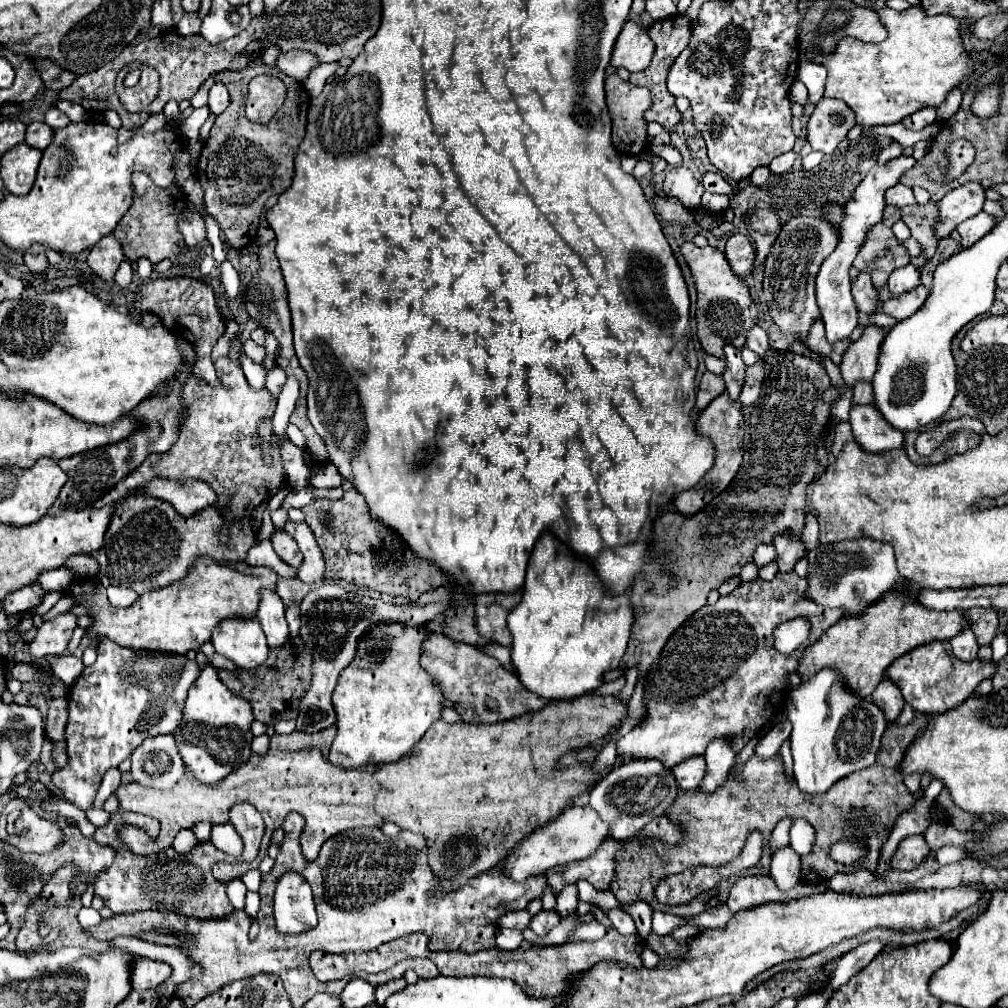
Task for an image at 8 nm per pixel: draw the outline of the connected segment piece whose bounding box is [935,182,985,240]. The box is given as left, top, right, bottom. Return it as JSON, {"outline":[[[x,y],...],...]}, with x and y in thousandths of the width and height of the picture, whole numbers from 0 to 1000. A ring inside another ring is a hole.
{"outline":[[[969,181],[953,183],[951,187],[939,190],[932,200],[932,214],[928,224],[928,236],[939,236],[955,218],[971,212],[977,200],[977,187]]]}

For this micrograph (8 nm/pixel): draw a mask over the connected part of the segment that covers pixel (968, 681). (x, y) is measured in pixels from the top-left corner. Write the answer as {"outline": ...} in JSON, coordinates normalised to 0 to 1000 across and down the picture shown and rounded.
{"outline":[[[924,637],[890,653],[880,663],[880,671],[892,681],[898,696],[904,698],[908,704],[918,708],[934,708],[961,692],[973,675],[985,671],[985,665],[985,657],[953,657],[943,649],[941,637]]]}

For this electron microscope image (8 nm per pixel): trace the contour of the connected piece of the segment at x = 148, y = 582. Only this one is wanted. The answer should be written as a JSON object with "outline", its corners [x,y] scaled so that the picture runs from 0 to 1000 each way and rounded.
{"outline":[[[128,492],[114,500],[102,544],[90,552],[98,558],[98,567],[104,569],[112,581],[124,581],[136,589],[144,589],[180,575],[195,552],[221,552],[217,546],[217,526],[221,520],[221,514],[211,502],[191,512],[180,512],[168,498],[158,494]]]}

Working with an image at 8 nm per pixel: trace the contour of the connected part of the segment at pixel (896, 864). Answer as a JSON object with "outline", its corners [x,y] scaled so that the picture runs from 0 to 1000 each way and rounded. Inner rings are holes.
{"outline":[[[902,829],[898,833],[894,833],[890,845],[886,847],[884,859],[888,863],[906,863],[910,861],[916,851],[922,847],[922,839],[918,835],[916,829]]]}

